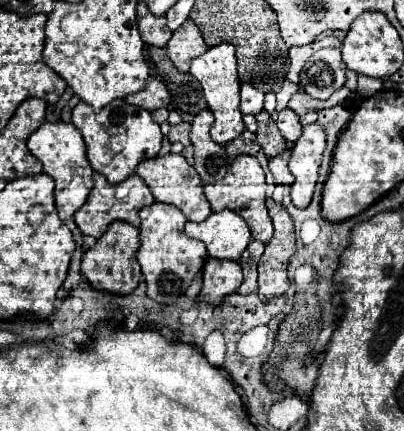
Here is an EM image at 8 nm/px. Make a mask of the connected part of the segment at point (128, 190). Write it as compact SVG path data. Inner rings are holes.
M94 173L92 177L94 177L94 187L92 187L92 191L90 191L86 203L82 205L82 209L78 209L78 211L74 213L74 221L76 221L78 229L80 229L84 235L90 235L90 237L98 239L98 237L106 231L106 227L108 227L112 221L118 221L118 219L120 219L120 221L126 221L126 223L130 223L130 225L134 225L134 227L138 227L138 225L140 225L138 211L140 211L142 207L154 203L154 197L152 197L148 185L146 185L138 175L130 175L126 181L116 183L116 185L108 183L100 173Z

